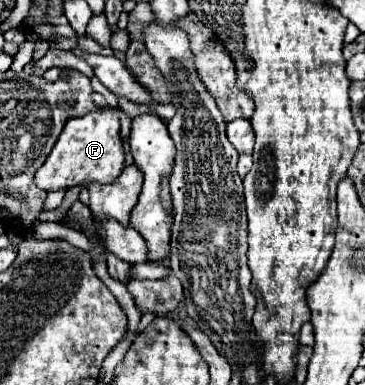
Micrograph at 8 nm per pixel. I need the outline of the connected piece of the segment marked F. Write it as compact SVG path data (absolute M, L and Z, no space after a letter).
M97 108L95 112L83 116L83 118L71 118L59 140L55 142L49 158L45 164L35 172L35 184L45 190L67 190L73 186L89 184L89 182L101 182L109 184L113 182L121 170L123 164L123 148L119 138L119 108Z

